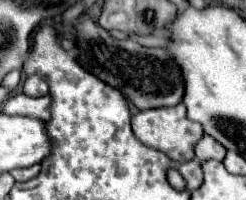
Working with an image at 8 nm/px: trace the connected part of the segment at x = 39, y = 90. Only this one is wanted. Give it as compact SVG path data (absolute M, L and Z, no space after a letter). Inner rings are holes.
M33 74L33 76L29 76L29 78L25 80L23 92L25 92L27 96L45 96L45 94L49 92L49 86L47 86L47 82L45 82L43 76Z

